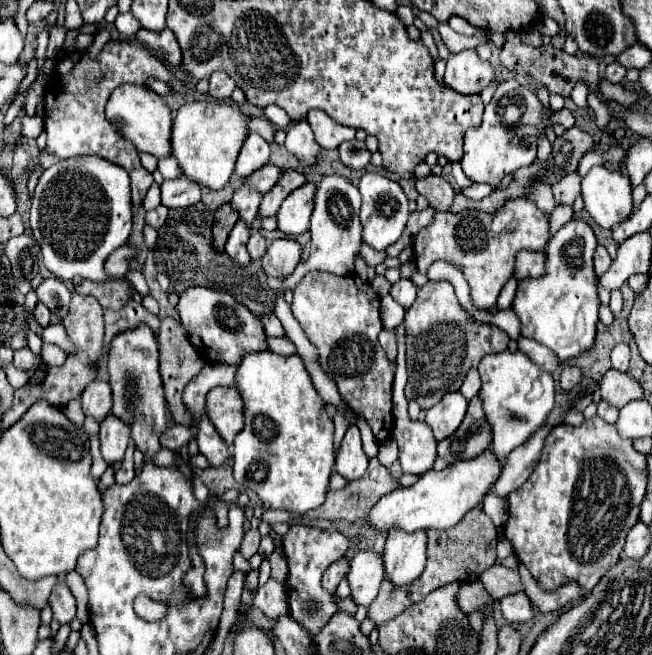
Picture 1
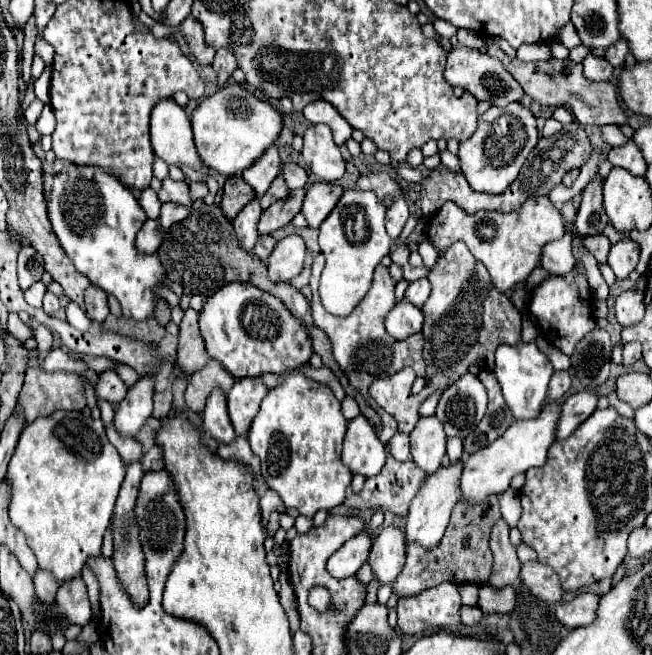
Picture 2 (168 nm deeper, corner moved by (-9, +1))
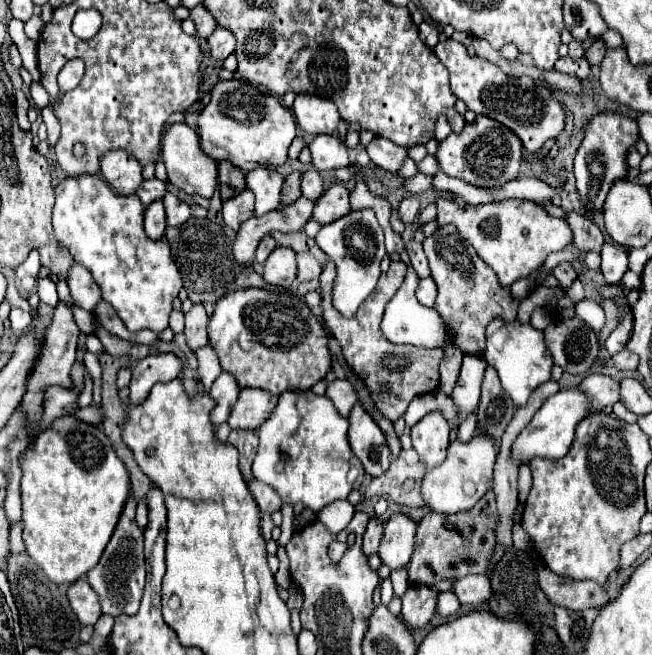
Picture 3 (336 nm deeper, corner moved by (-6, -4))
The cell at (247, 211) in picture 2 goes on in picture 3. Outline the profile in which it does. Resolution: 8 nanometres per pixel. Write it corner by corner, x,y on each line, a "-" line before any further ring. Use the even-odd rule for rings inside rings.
245,189
243,193
231,197
223,203
223,221
235,233
241,227
241,223
245,223
247,219
253,217
253,199
255,199
253,193

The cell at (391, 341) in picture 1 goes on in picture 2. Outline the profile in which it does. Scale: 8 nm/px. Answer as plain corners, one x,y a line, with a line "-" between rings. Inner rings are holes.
406,298
396,302
394,308
386,314
386,330
396,340
406,340
408,336
420,332
422,322
424,322
422,308
414,306

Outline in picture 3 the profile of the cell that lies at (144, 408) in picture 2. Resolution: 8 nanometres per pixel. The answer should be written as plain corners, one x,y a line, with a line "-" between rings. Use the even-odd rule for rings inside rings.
173,353
147,355
133,367
133,377
129,383
129,389
131,389
129,403
141,405
143,401
147,401
151,387
155,383
159,383
159,381
165,383
165,381
175,379
181,373
181,369
183,369
183,365
181,365
179,357
175,357

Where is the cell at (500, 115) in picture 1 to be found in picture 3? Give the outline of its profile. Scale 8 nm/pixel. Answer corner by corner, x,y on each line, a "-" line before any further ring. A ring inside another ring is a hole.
477,115
477,119
467,123
461,133
451,133
445,141
441,141
437,161
449,177
463,179
483,189
501,187
517,177
523,163
523,143
515,137
515,133
511,133
511,129
499,125
499,121
493,121
487,115

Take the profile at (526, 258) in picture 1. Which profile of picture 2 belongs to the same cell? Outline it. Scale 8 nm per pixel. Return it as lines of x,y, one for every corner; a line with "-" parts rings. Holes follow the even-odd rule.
566,222
567,231
564,238
554,240
550,244
544,246
544,254
542,254
542,266
552,272
552,274
566,274
574,268
574,258
572,258
572,250
570,250
570,242
572,242
571,232
575,231
574,223

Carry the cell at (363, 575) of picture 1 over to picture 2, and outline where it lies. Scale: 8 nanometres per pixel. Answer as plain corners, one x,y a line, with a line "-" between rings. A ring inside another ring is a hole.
386,526
374,538
374,546
368,564
374,570
376,580
382,584
394,582
398,572
402,572
406,560
406,534
398,526

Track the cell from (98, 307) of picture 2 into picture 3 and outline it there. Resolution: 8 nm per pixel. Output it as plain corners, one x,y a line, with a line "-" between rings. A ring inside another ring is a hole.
73,263
67,285
69,285
71,295
77,301
77,305
87,311
93,311
97,307
97,303
101,301
99,285
95,285
91,273
85,267
81,267
79,263

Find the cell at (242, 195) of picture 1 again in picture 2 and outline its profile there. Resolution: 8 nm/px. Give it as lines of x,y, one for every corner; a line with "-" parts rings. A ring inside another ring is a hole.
278,176
276,180
274,180
274,184
270,186
270,190
266,192
266,196
262,196
260,198
260,204
262,204
262,210
266,210
274,200
282,200
282,198
286,198
288,196
288,186
286,186
286,182
284,182
284,178
282,176

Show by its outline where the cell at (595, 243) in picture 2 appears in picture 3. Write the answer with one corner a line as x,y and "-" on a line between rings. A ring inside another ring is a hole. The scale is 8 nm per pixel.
571,211
569,213
569,227
573,231
573,243
581,249
581,253
587,253
587,251
601,253
603,235
601,235
599,227
591,219

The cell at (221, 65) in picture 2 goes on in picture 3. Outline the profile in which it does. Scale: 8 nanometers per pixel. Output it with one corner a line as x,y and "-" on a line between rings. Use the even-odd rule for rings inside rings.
217,27
215,33
207,39
207,45
209,45
209,55
217,63
223,63
235,49
235,37
231,35
231,31
227,31
223,27

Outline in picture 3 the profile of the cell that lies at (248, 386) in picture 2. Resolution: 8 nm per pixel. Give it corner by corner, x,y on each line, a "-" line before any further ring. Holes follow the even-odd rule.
241,389
239,399
229,415
231,429
257,429
275,407
277,397
263,389

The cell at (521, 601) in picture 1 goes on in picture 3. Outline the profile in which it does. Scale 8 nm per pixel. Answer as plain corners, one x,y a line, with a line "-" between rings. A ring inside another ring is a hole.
467,575
463,579
455,579
453,591
457,593
459,601
469,607
479,607
489,603
489,597
493,597
491,579
487,575

